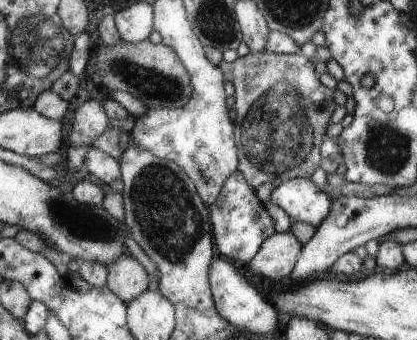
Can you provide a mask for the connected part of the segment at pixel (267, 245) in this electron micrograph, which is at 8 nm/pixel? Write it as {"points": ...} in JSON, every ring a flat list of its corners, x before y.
{"points":[[290,231,271,234,261,244,259,251,248,261,251,273,267,279,267,281,281,281,289,277,295,263,301,255,300,240]]}

